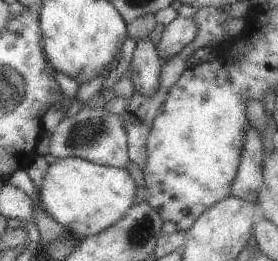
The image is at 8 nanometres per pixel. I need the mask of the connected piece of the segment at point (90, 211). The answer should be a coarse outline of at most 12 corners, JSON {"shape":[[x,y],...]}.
{"shape":[[57,158],[38,207],[74,241],[134,205],[125,169]]}

